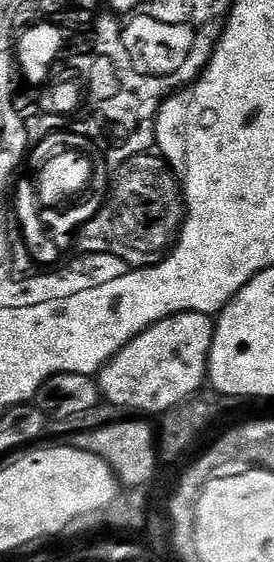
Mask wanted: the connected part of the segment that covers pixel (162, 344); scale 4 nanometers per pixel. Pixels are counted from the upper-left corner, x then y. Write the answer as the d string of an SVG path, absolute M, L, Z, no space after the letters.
M185 311L152 325L124 349L120 349L120 353L116 353L116 357L102 368L97 376L101 398L107 404L121 407L126 413L147 411L148 414L155 415L155 417L185 403L193 395L199 394L207 382L215 326L215 320L211 316L195 311Z

